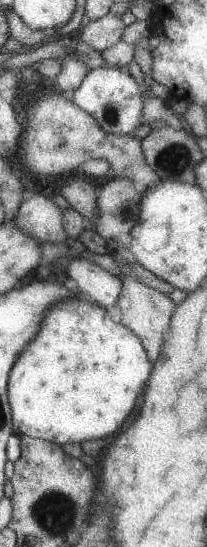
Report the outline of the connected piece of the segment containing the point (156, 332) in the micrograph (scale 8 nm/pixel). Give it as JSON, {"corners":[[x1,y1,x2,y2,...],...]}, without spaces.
{"corners":[[123,274,120,279,123,282,121,296,118,300,119,310,121,310,121,323,126,325,141,340,149,360,155,362,161,354,161,346,163,346,163,340,169,332,171,316,173,316,177,305,167,294,149,288,147,284,135,280,131,274]]}

